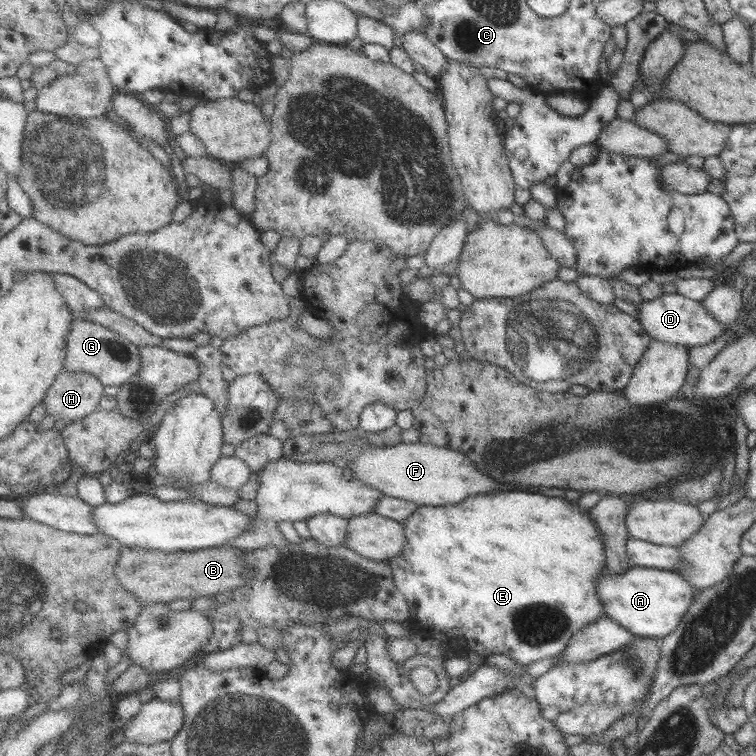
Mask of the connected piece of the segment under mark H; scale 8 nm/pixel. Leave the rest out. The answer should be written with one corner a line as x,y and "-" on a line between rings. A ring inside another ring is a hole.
63,370
55,384
51,386
48,396
44,401
46,414
53,416
56,420
62,420
66,425
79,422
90,414
99,410
105,396
105,384
98,377
87,373
75,373

